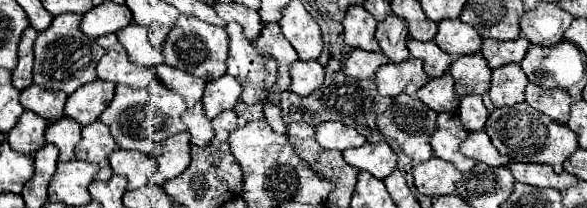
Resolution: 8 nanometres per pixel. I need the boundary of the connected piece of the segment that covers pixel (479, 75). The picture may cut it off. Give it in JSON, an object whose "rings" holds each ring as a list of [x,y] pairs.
{"rings":[[[480,53],[464,55],[450,65],[450,73],[456,79],[456,93],[460,97],[478,93],[484,95],[490,89],[490,67]]]}

